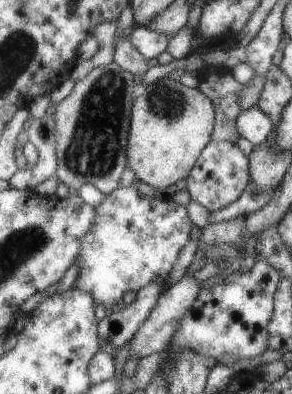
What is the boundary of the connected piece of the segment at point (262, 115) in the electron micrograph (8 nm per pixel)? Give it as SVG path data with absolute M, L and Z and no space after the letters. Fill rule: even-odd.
M255 105L243 110L237 121L237 128L242 138L247 139L254 146L259 146L274 133L274 122L266 112L262 112Z

